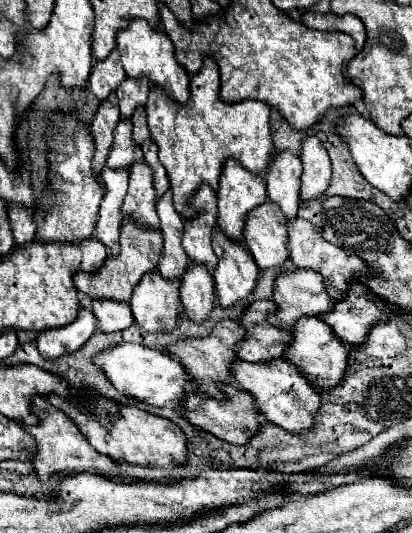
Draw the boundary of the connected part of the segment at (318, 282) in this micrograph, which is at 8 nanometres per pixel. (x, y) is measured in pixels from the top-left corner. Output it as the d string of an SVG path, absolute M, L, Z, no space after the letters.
M304 269L278 275L276 289L274 289L274 301L278 305L278 311L276 315L272 315L272 323L286 331L294 331L296 321L302 317L322 317L330 313L334 307L334 299L326 291L324 277L318 275L316 271L304 271Z

